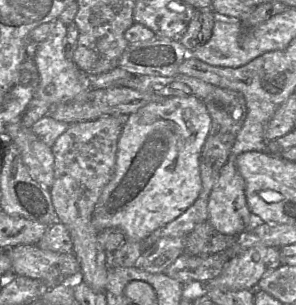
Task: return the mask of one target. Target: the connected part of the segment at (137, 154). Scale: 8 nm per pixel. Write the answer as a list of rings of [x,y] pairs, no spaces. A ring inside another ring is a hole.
[[[194,96],[163,98],[159,101],[151,102],[127,116],[118,140],[114,173],[103,188],[92,214],[92,225],[95,229],[103,231],[108,228],[118,228],[125,234],[126,240],[142,242],[157,228],[164,226],[185,212],[197,200],[202,191],[200,176],[201,152],[210,128],[211,117],[208,110],[204,102]]]

